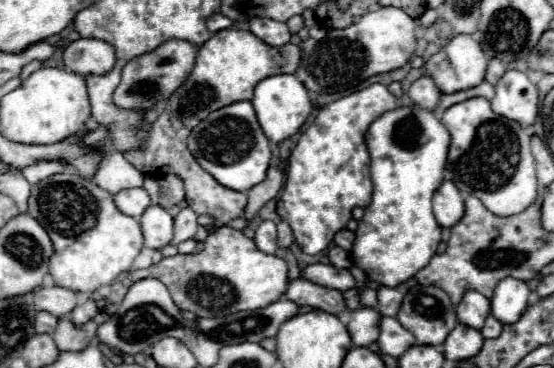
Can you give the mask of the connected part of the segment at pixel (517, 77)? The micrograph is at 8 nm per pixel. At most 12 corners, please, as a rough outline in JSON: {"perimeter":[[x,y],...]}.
{"perimeter":[[524,72],[496,84],[492,110],[528,126],[538,116],[538,90]]}

